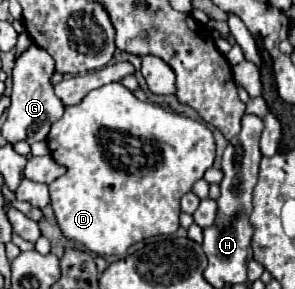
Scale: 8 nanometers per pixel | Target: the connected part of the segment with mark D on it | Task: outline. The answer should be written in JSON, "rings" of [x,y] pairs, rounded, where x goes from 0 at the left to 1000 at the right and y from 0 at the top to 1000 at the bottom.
{"rings":[[[363,287],[336,308],[315,308],[268,363],[247,363],[247,370],[220,370],[220,391],[214,405],[173,433],[173,460],[159,474],[159,495],[166,495],[166,516],[173,516],[173,536],[193,564],[220,571],[227,578],[227,599],[214,612],[200,612],[193,626],[180,626],[166,640],[166,661],[173,661],[173,709],[180,709],[180,730],[186,730],[186,751],[193,751],[193,772],[207,785],[207,806],[227,820],[227,827],[247,827],[247,834],[268,834],[281,841],[302,869],[342,882],[342,889],[363,889],[363,882],[417,882],[451,841],[471,841],[498,820],[525,820],[525,813],[573,813],[573,806],[593,806],[607,792],[607,689],[647,661],[654,633],[668,619],[688,612],[688,599],[722,571],[722,550],[729,550],[729,481],[722,481],[722,460],[675,419],[654,419],[641,405],[620,405],[620,398],[600,398],[600,391],[580,391],[566,377],[546,377],[532,363],[512,363],[512,356],[492,356],[492,349],[471,349],[451,315],[437,315],[431,301],[417,301],[410,287]]]}

